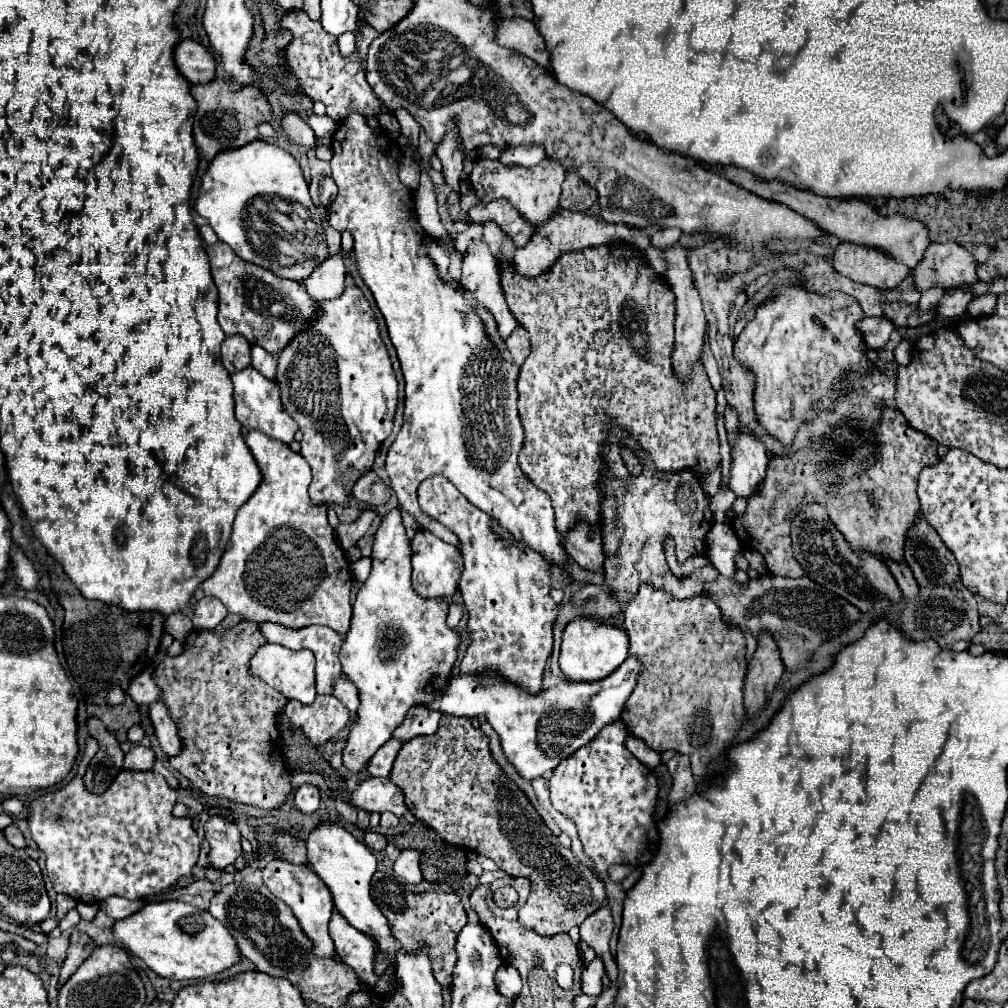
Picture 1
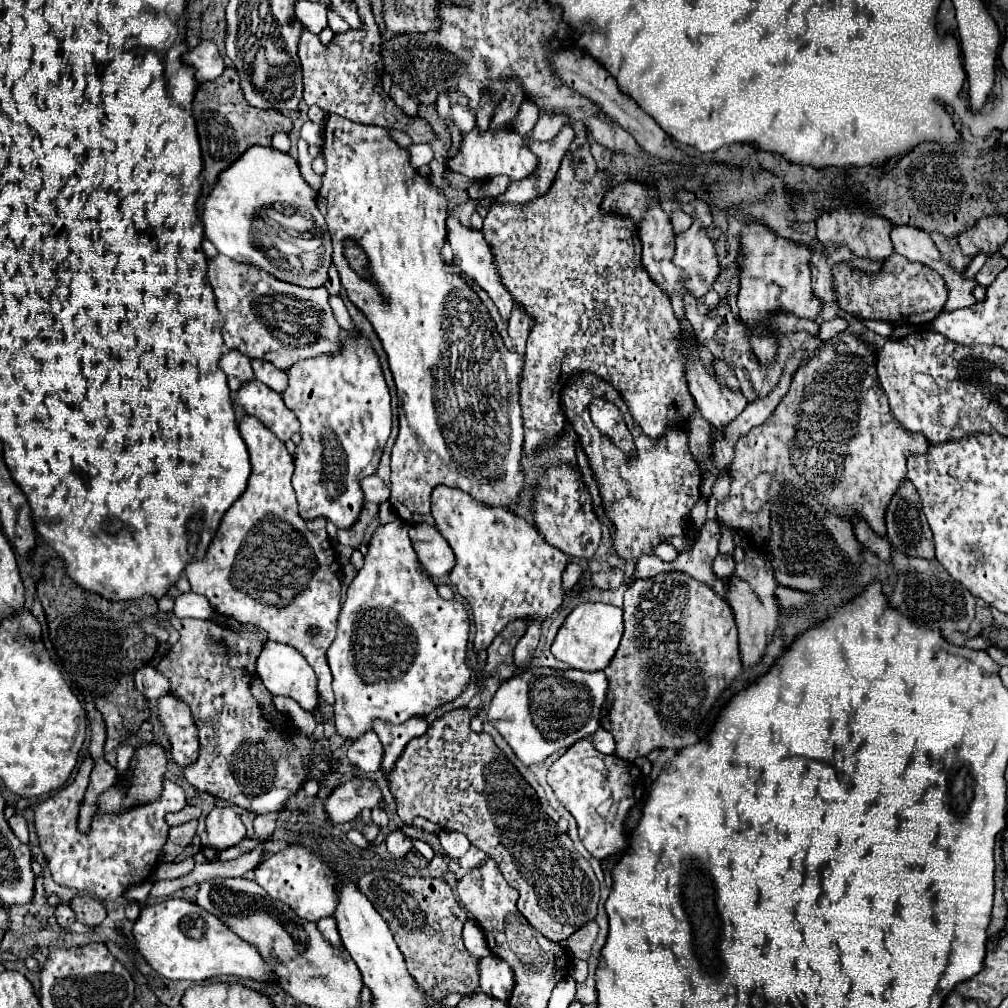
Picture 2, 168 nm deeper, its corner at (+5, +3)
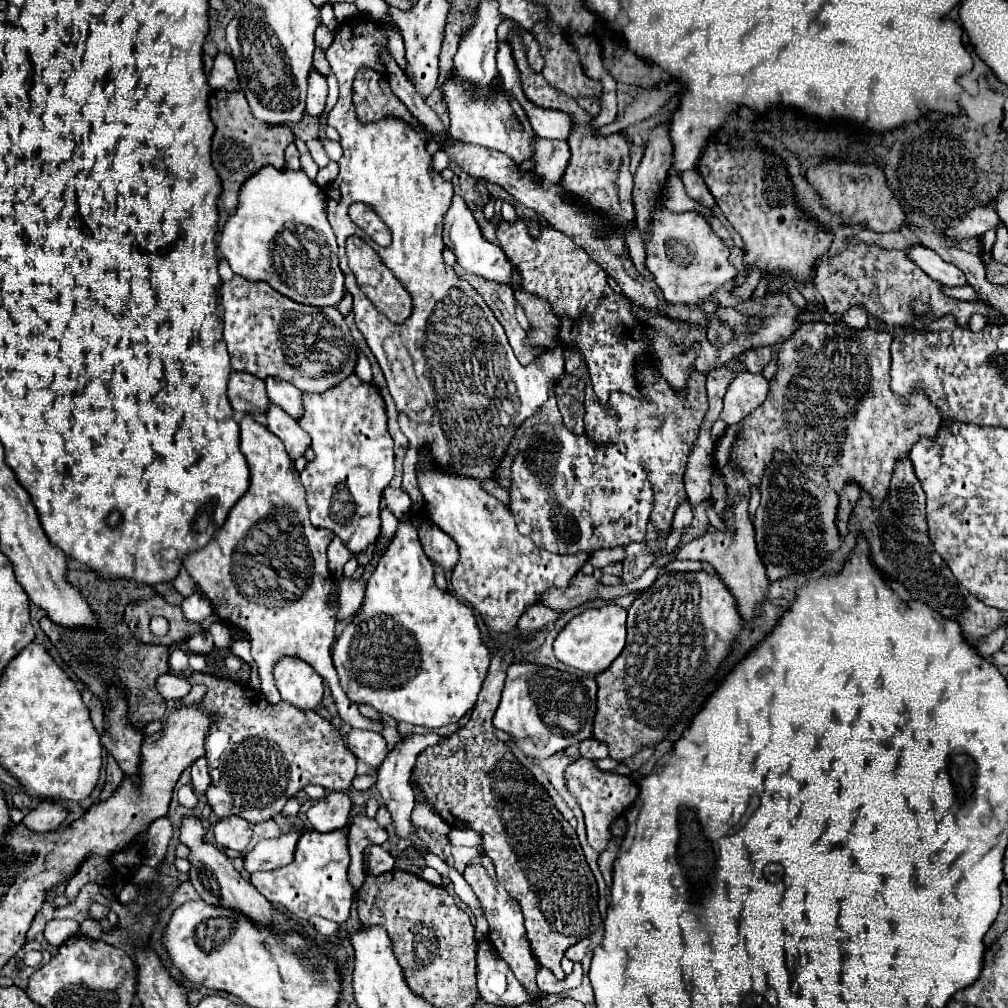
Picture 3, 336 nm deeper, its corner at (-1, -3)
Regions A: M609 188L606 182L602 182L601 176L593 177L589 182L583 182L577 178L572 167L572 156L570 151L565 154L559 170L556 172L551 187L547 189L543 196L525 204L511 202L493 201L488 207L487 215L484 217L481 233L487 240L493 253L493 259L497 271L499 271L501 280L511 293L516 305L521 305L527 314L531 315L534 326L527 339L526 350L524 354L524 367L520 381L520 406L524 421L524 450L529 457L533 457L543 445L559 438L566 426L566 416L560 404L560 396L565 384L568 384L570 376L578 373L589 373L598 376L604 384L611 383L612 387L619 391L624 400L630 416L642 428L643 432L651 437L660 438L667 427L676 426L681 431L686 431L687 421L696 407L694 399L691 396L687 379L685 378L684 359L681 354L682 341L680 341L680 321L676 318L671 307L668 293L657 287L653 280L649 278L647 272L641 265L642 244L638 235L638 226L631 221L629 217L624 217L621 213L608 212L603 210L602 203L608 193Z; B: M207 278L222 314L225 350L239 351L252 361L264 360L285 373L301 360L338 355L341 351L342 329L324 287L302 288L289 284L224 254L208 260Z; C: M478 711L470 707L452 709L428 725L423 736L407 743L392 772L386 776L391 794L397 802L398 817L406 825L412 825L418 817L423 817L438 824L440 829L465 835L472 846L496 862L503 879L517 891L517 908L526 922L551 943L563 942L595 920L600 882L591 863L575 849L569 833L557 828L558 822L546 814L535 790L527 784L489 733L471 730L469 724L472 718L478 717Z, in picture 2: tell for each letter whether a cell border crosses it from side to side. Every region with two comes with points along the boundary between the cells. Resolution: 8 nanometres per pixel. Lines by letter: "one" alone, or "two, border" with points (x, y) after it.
A: one
B: one
C: one

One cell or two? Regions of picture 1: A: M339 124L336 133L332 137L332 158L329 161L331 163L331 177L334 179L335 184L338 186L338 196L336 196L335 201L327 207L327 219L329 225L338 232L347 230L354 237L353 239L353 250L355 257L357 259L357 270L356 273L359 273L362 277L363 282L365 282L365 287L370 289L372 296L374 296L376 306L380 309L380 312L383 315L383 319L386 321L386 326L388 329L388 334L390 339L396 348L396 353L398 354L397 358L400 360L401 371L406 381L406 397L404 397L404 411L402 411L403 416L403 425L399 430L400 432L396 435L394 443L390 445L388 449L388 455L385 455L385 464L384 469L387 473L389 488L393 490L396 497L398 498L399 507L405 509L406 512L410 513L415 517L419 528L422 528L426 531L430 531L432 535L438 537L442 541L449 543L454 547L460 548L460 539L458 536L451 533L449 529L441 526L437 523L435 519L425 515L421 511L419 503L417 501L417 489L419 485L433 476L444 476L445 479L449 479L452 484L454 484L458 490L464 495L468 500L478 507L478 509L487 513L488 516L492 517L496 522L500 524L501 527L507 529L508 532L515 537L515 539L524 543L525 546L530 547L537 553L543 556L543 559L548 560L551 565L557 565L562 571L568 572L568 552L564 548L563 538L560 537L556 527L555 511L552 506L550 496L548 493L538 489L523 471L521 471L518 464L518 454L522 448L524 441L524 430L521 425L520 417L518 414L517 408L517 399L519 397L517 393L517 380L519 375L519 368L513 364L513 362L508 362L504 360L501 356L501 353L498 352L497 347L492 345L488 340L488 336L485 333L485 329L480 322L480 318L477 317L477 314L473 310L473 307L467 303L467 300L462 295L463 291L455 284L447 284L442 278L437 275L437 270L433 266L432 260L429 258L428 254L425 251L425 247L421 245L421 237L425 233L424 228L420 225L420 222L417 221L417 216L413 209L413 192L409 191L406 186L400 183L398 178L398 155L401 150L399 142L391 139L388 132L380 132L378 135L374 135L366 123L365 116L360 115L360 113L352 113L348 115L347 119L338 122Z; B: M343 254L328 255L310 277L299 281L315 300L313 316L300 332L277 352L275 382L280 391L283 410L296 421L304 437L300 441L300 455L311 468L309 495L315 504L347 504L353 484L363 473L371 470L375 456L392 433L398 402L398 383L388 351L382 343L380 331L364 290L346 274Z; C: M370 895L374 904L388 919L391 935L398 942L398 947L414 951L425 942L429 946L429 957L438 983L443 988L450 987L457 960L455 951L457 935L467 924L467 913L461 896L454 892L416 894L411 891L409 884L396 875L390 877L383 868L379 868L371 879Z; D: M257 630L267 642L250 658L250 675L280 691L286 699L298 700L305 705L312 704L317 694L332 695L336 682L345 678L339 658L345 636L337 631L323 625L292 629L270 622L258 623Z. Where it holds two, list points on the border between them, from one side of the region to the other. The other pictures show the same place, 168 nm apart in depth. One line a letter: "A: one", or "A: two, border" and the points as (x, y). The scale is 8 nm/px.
A: one
B: two, border (345, 273), (344, 286), (339, 293), (332, 298), (315, 300)
C: one
D: two, border (266, 642), (311, 650), (317, 693)

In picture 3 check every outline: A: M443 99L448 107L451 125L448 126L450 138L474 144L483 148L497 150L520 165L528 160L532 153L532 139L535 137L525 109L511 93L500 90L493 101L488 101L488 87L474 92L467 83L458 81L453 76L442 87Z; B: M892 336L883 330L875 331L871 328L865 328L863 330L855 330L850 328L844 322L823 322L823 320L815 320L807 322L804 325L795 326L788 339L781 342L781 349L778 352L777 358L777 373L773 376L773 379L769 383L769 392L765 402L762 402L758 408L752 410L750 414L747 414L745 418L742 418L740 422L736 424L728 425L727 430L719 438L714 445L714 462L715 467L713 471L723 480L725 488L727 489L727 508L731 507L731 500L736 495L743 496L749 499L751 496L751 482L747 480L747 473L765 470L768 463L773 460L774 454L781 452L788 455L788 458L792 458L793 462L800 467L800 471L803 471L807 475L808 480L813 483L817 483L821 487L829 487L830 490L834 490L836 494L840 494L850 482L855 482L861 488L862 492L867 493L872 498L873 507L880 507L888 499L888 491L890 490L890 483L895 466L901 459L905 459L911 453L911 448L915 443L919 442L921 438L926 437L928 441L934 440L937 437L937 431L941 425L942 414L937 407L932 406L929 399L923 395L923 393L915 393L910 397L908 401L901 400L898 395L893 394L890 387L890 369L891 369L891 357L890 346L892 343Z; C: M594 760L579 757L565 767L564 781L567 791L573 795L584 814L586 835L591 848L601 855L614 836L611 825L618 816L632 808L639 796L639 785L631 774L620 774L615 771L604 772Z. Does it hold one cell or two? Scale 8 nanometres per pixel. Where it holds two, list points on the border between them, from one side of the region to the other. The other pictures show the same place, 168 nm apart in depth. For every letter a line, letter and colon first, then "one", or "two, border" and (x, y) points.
A: one
B: one
C: one

